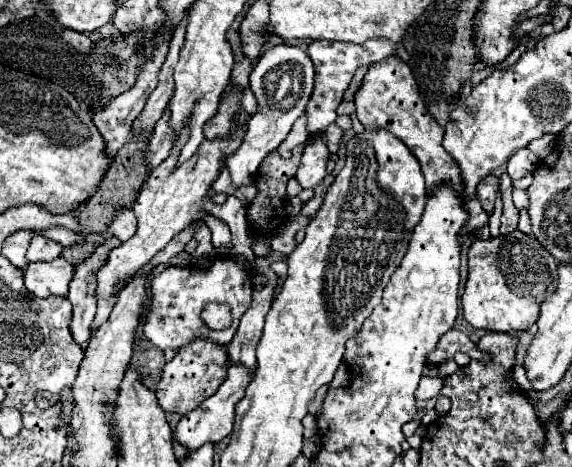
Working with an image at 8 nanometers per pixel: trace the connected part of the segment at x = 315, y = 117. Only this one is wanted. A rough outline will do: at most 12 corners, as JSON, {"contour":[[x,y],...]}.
{"contour":[[390,39],[308,45],[316,67],[308,137],[336,121],[356,69],[396,55]]}

